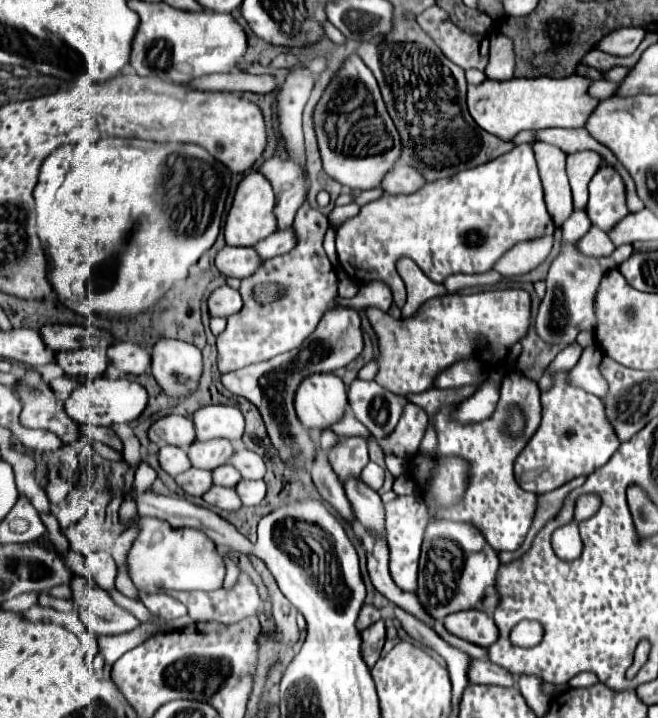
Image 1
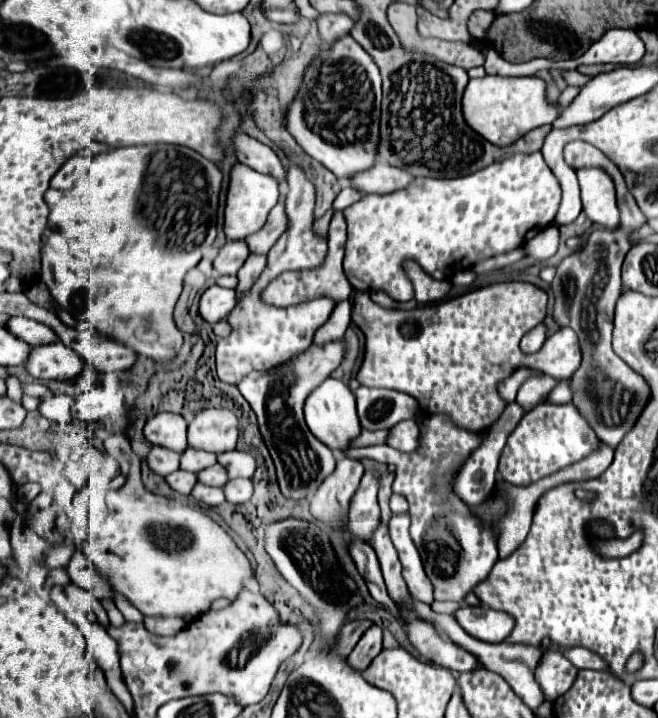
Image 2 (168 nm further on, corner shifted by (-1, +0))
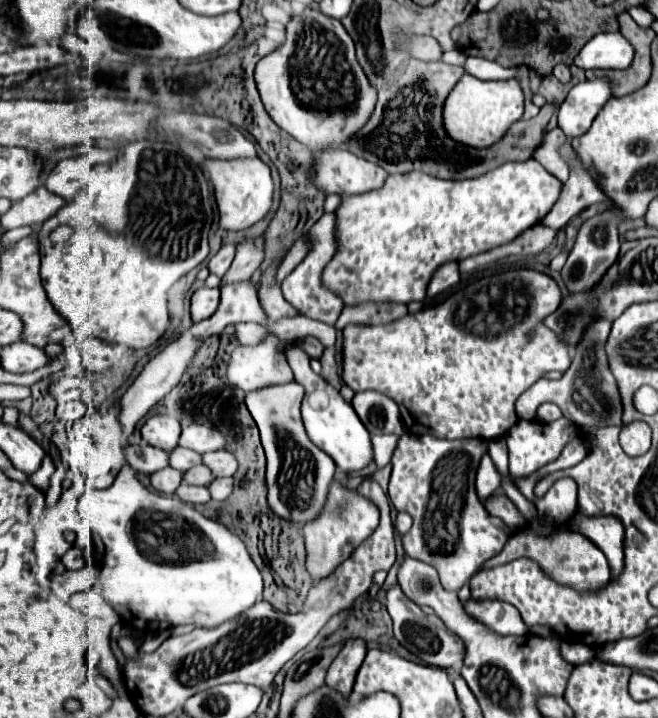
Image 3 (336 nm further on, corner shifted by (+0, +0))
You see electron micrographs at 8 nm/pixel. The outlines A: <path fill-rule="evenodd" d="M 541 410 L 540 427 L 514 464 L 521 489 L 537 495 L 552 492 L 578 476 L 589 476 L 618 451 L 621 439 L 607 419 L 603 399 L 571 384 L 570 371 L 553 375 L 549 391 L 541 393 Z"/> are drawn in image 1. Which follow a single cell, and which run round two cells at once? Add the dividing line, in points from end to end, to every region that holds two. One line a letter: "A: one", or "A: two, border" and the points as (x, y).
A: one

